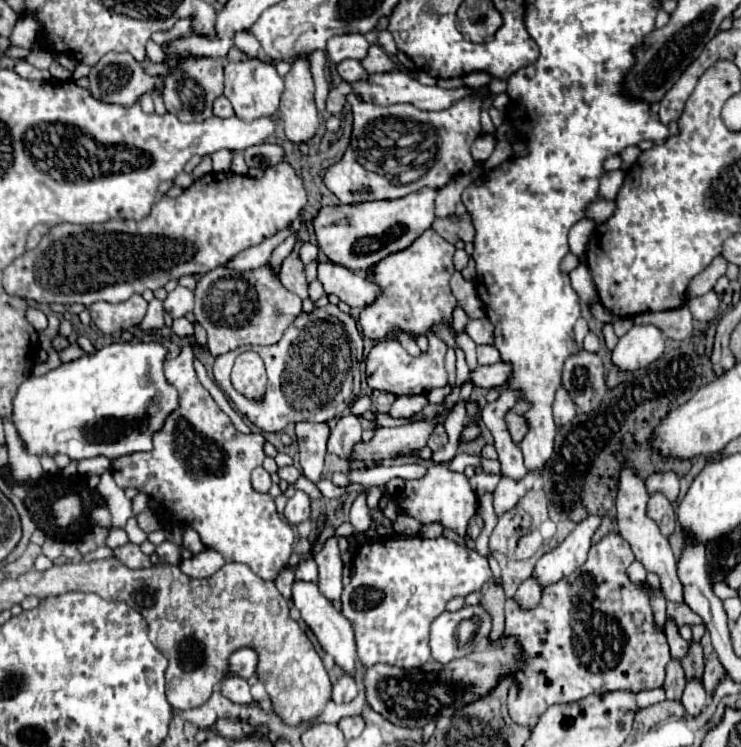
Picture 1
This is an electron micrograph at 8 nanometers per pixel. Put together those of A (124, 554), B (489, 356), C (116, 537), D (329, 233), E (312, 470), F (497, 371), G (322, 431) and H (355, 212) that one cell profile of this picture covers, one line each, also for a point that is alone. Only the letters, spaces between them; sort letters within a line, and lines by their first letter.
A
B
C
D H
E G
F

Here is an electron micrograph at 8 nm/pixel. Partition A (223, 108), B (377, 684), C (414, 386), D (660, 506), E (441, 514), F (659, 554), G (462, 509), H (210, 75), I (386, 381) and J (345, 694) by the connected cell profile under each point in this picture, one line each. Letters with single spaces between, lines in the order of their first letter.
A
B
C I
D
E G
F
H
J

